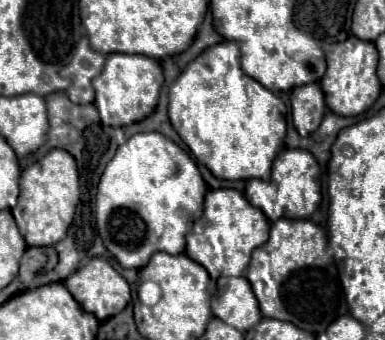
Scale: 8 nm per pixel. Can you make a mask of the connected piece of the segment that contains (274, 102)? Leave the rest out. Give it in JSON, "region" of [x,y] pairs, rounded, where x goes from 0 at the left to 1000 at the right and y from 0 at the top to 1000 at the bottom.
{"region":[[[579,118],[527,147],[496,176],[465,229],[439,259],[439,353],[465,406],[486,424],[506,471],[548,500],[574,529],[704,529],[704,482],[719,447],[735,435],[740,406],[740,335],[735,300],[668,235],[642,224],[621,188],[621,129]]]}

